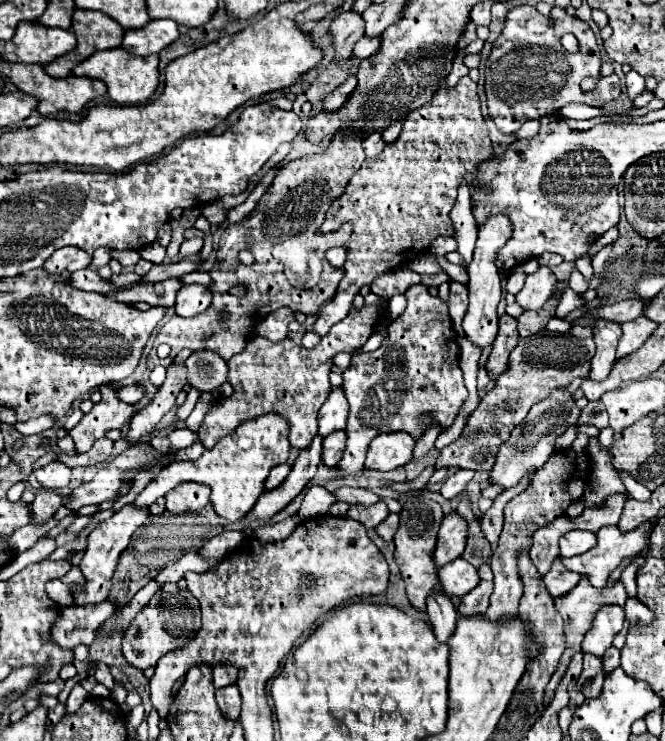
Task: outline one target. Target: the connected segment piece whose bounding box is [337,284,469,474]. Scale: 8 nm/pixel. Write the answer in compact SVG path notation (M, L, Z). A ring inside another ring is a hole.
M423 284L411 286L405 292L405 298L407 298L407 310L403 312L403 316L391 322L389 336L385 338L383 346L375 352L355 354L351 360L351 366L343 372L343 380L345 380L343 392L349 402L349 418L347 418L347 428L345 428L347 446L343 450L343 458L337 464L337 468L343 470L345 474L357 474L359 470L363 470L363 460L365 460L369 442L379 434L407 432L415 440L419 440L429 430L429 426L421 420L423 414L431 416L431 424L439 424L441 430L447 430L455 422L463 402L469 396L463 384L463 372L459 368L457 336L455 336L455 330L451 330L449 314L445 318L439 316L439 298L431 296L427 286ZM393 392L403 392L405 400L389 400L389 394Z

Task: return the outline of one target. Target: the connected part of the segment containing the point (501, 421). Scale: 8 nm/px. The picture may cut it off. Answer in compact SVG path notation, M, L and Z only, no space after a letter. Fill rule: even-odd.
M573 326L569 334L541 330L535 336L521 338L517 348L511 352L509 370L479 402L479 408L471 414L461 438L441 450L437 468L457 466L469 470L491 470L501 444L505 444L513 428L525 420L529 408L549 396L551 388L569 386L575 378L587 374L587 368L595 354L593 332L595 330L591 326Z

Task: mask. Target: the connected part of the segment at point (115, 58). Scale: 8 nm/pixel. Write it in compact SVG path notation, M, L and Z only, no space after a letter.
M123 48L115 50L103 50L95 52L95 56L89 56L83 64L75 68L75 76L87 76L87 78L97 78L103 80L109 88L109 98L115 100L117 104L145 104L153 92L159 86L159 56L135 56Z

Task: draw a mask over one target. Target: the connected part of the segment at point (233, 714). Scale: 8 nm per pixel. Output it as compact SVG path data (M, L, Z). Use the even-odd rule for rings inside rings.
M227 686L227 688L219 688L217 690L217 704L223 712L223 716L237 720L239 718L239 710L241 710L241 696L239 696L239 688Z

